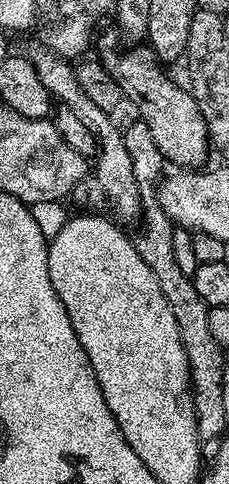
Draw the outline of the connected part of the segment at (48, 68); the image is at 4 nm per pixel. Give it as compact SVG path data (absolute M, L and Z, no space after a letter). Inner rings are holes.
M36 42L32 49L27 49L26 55L28 61L34 66L34 70L38 70L38 78L42 78L42 86L46 86L53 101L59 102L74 114L78 114L78 118L82 118L82 122L86 122L86 126L90 126L90 130L95 134L98 151L94 157L94 175L102 182L107 207L112 207L111 215L120 222L139 221L141 219L139 186L134 176L130 154L126 150L123 131L119 127L116 129L116 124L112 121L113 117L109 113L94 106L94 102L86 98L82 86L78 86L75 67L65 57L50 50L42 42Z

